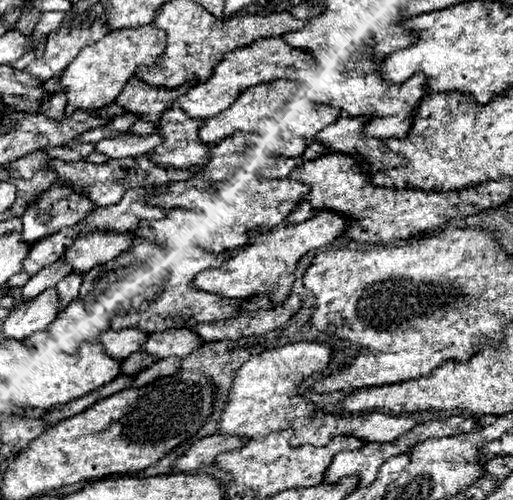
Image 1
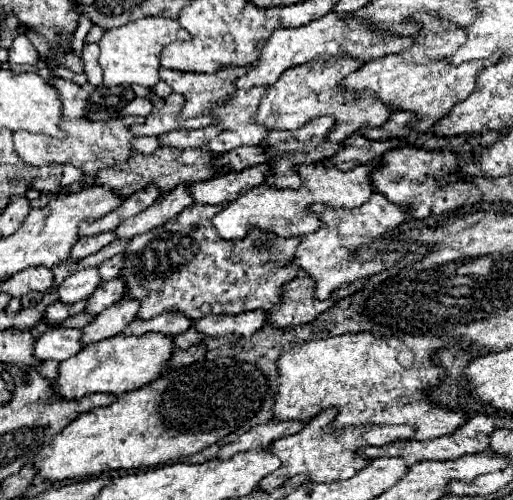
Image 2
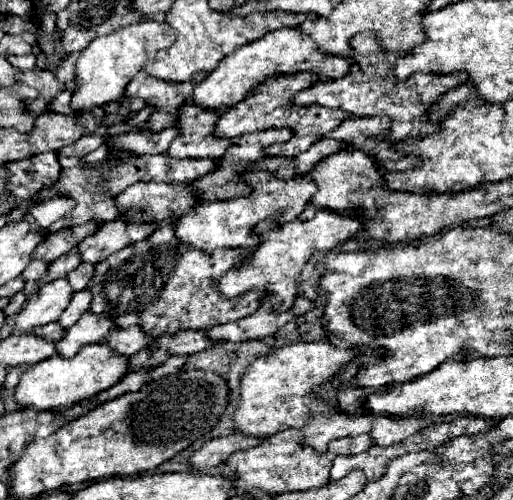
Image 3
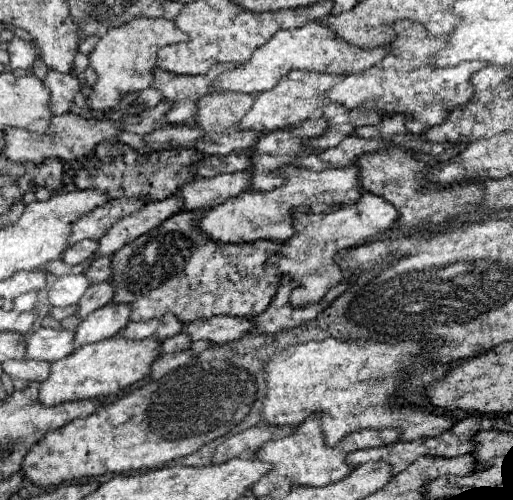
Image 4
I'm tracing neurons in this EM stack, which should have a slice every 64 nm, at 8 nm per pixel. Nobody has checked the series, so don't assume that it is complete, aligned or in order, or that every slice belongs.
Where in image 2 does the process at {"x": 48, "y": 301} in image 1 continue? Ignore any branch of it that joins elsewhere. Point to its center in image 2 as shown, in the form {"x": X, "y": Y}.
{"x": 77, "y": 287}

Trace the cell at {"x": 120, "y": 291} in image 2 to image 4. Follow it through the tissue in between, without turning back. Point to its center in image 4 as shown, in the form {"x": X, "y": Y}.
{"x": 100, "y": 295}

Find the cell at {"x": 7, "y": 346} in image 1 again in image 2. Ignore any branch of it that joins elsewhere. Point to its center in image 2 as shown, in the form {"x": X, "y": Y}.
{"x": 60, "y": 345}

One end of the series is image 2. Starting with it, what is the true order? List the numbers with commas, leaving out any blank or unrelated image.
2, 4, 3, 1

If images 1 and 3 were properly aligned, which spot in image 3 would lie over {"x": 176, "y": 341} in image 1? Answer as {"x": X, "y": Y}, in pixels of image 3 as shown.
{"x": 173, "y": 344}

